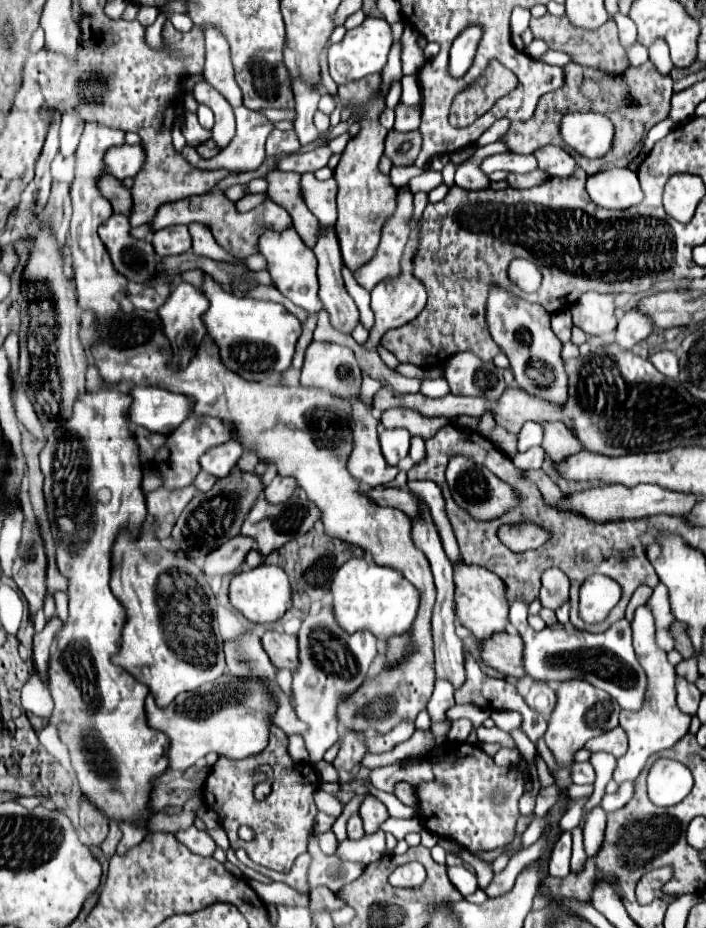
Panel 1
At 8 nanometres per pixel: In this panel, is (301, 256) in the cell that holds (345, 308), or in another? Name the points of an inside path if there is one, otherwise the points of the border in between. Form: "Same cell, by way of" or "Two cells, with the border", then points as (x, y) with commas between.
Two cells, with the border (313, 250), (316, 260), (318, 261), (317, 277), (320, 285), (318, 294), (319, 299), (322, 301), (324, 309)

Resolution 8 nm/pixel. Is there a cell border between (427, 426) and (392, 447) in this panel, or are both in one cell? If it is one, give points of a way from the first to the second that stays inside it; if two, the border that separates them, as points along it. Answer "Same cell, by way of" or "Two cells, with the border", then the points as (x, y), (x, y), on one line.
Two cells, with the border (381, 427), (387, 429), (403, 428), (410, 433), (411, 437)

